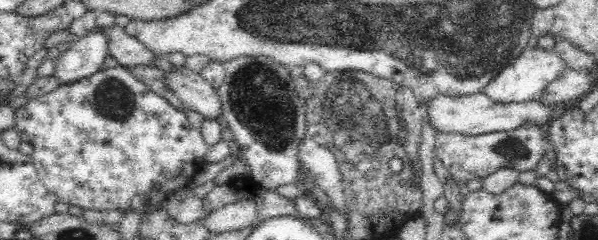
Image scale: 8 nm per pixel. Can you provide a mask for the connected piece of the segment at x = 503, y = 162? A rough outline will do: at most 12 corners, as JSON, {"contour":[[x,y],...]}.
{"contour":[[541,127],[438,132],[435,157],[458,182],[536,170]]}

